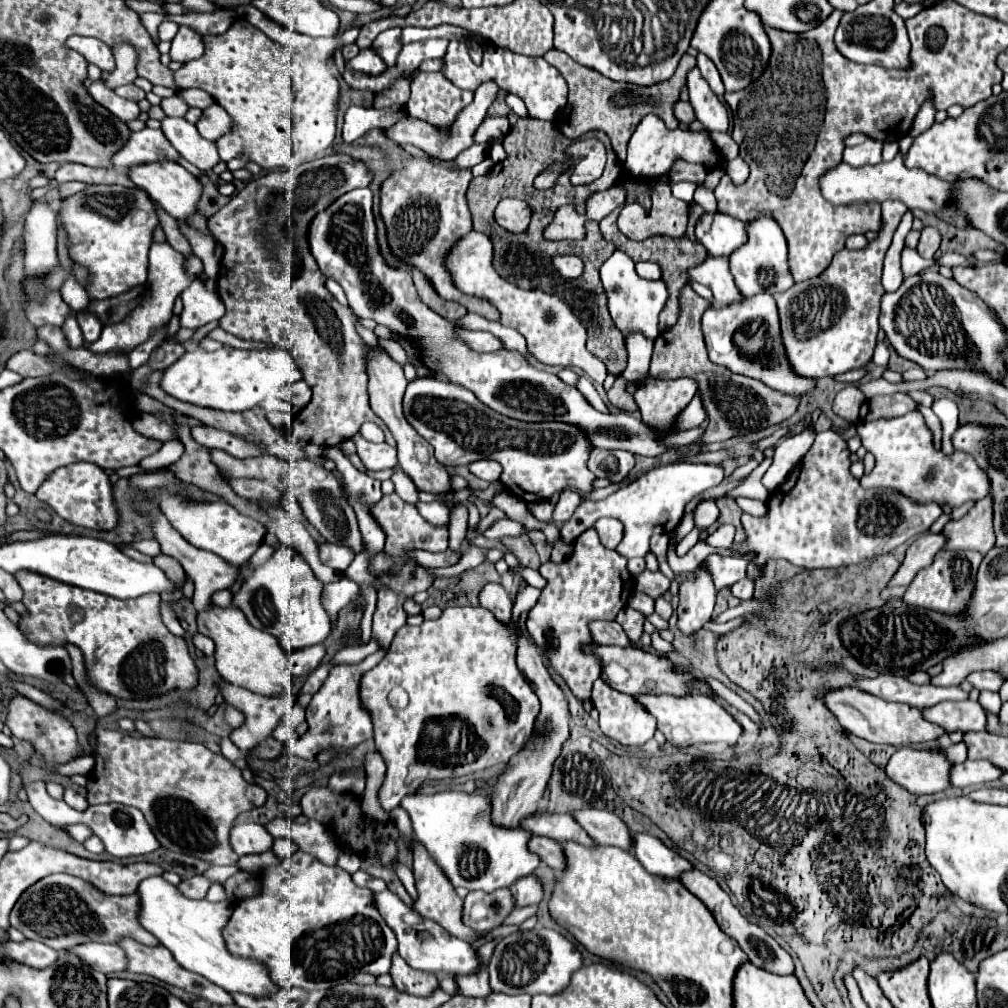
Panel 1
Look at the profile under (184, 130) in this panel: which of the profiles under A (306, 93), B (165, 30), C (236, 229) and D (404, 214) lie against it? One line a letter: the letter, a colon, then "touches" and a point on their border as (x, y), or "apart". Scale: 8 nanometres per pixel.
A: touches (217, 150)
B: apart
C: apart
D: apart

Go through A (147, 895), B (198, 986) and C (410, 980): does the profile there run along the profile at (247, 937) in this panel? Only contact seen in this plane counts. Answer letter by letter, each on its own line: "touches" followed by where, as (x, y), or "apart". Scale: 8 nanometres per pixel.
A: touches (243, 957)
B: apart
C: touches (391, 962)

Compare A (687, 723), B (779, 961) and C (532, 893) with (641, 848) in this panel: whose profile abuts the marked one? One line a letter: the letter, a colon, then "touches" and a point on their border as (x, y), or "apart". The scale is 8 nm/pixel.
A: apart
B: touches (685, 872)
C: apart

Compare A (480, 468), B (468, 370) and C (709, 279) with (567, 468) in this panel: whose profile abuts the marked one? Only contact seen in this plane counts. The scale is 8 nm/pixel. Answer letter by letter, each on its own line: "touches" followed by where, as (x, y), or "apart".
A: touches (490, 459)
B: touches (517, 419)
C: apart

